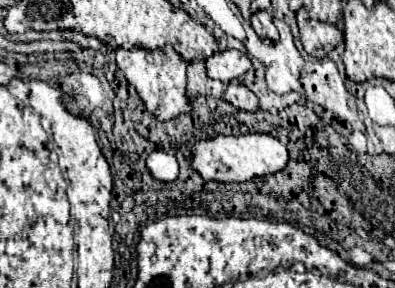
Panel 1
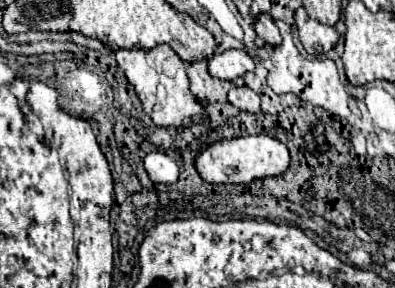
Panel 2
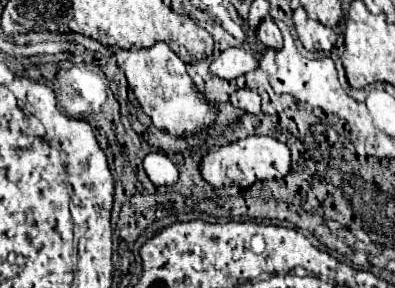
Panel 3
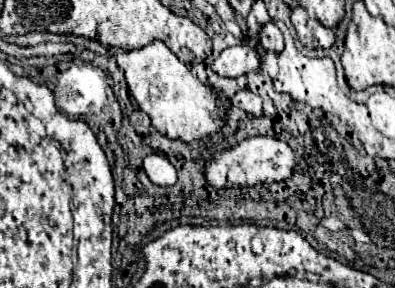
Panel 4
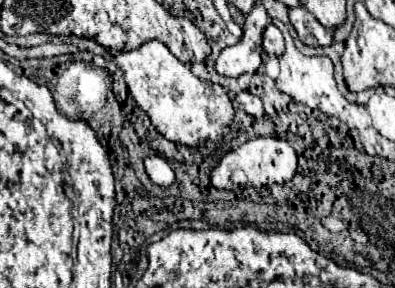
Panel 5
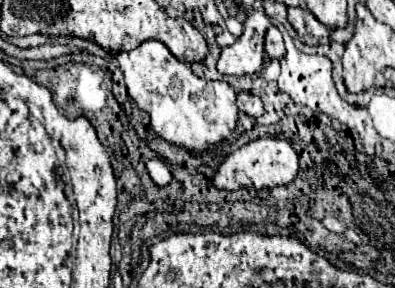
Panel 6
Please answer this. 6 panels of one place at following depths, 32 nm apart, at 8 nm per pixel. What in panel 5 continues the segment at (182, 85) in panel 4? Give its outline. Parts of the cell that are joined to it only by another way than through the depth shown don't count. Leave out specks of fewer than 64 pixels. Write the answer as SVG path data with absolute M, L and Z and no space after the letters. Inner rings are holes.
M152 40L144 46L120 52L116 56L118 68L124 72L128 92L136 104L150 116L152 126L168 140L186 146L202 144L204 140L220 138L228 132L234 116L232 96L226 88L218 84L204 82L196 78L186 64L182 64L164 42Z

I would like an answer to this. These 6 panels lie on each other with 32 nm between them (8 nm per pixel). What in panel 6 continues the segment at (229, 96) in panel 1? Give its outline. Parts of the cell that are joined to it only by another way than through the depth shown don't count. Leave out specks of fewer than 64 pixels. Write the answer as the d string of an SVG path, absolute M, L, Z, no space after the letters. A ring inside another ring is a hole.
M240 92L240 94L236 96L236 106L238 106L242 112L246 112L248 116L252 116L252 118L260 118L260 116L264 114L262 100L260 100L258 96L254 96L254 94L248 94L248 92Z

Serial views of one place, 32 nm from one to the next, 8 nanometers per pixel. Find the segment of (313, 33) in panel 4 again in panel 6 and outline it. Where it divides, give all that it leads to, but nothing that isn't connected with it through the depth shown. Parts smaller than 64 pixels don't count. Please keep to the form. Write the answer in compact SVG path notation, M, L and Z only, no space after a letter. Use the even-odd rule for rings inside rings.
M288 8L288 20L304 44L318 46L330 42L330 30L320 24L312 12L304 8Z

